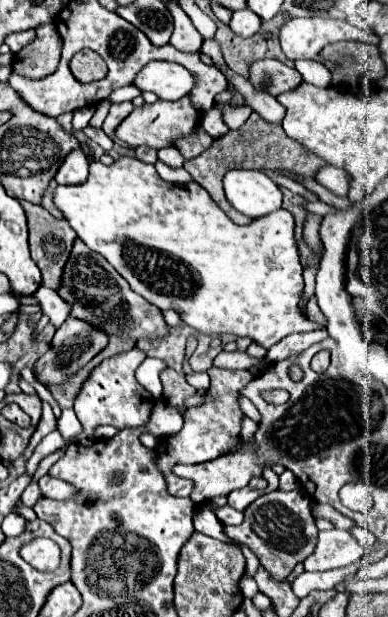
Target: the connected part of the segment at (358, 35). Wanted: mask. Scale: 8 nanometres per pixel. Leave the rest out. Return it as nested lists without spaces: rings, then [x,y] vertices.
[[[289,18],[279,30],[279,42],[291,60],[317,60],[319,46],[337,40],[369,42],[369,32],[333,18]]]

